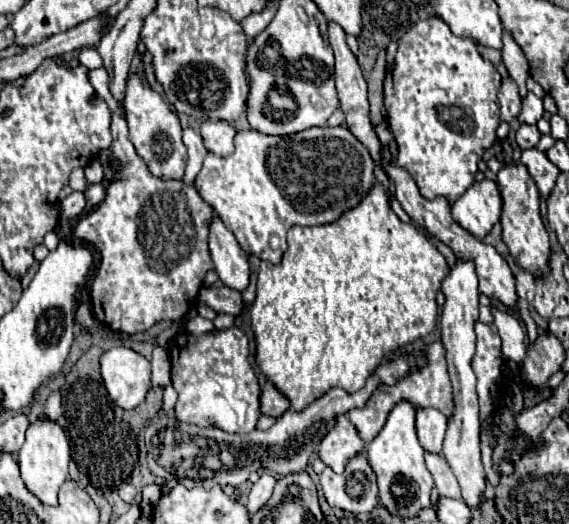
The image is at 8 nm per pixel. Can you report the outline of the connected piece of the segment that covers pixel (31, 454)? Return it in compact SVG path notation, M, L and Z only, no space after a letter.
M39 417L35 423L27 429L27 439L21 451L17 453L17 461L21 467L21 477L27 485L27 489L39 497L47 505L57 505L57 491L63 485L63 481L69 479L67 465L71 461L71 447L67 441L67 435L63 427L47 417Z

